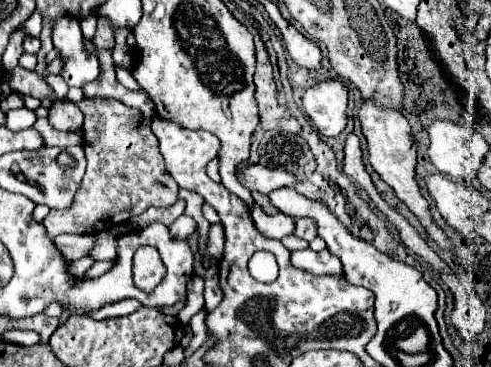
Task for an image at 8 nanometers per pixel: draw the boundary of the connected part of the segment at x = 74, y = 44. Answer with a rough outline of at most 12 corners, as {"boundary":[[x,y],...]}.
{"boundary":[[76,18],[52,22],[52,42],[66,58],[62,78],[82,88],[100,76],[84,50]]}

